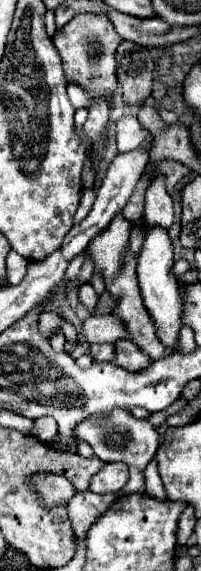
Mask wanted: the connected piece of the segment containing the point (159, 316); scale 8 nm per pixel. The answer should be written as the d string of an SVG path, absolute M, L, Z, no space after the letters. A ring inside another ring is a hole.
M146 227L144 231L144 247L138 257L138 287L142 293L142 303L146 311L150 311L150 317L154 321L158 339L166 345L170 353L178 351L180 347L180 327L182 327L182 301L180 301L180 289L178 281L172 275L172 243L164 229L160 227Z

